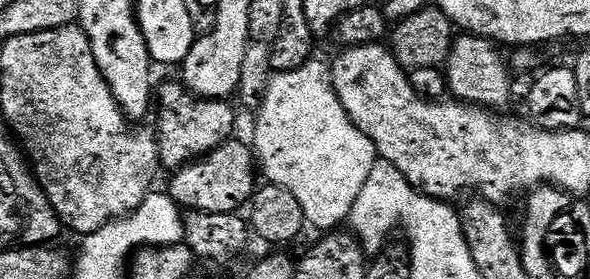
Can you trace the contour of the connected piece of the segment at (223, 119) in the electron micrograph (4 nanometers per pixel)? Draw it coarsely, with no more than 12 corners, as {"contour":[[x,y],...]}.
{"contour":[[181,81],[156,90],[159,160],[173,172],[231,141],[234,110]]}

